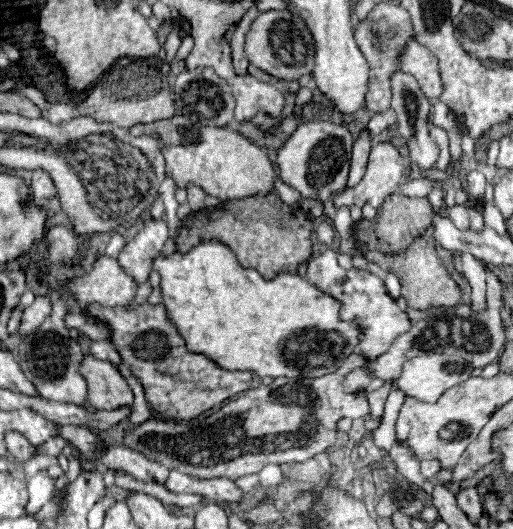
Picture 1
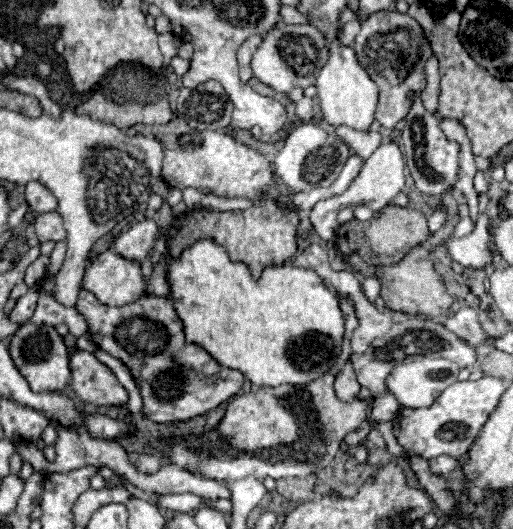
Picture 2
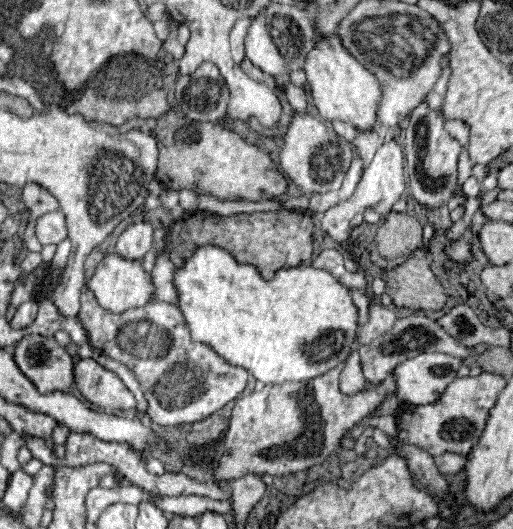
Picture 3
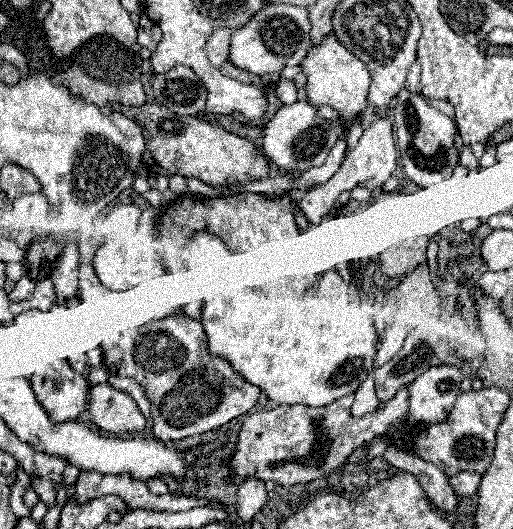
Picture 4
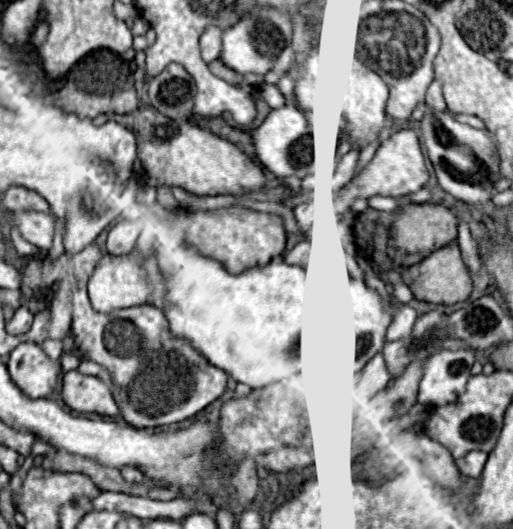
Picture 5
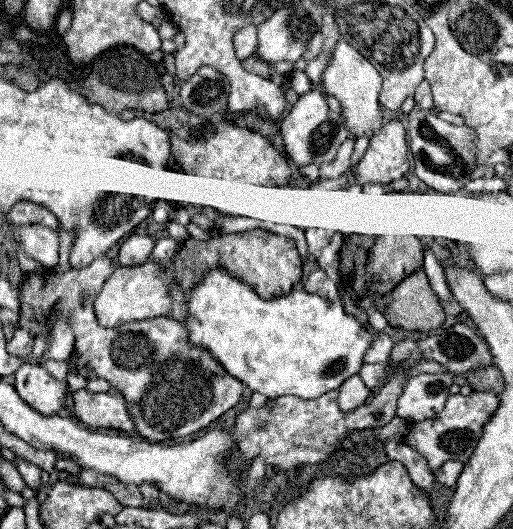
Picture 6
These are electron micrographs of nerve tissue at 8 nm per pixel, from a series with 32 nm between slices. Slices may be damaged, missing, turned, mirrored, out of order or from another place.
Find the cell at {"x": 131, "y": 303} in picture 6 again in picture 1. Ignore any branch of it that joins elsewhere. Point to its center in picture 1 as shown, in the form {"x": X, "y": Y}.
{"x": 110, "y": 286}

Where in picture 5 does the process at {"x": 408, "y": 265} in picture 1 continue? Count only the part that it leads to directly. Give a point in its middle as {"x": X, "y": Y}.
{"x": 441, "y": 279}

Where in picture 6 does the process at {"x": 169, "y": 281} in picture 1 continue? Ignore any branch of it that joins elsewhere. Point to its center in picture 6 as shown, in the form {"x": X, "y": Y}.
{"x": 300, "y": 349}

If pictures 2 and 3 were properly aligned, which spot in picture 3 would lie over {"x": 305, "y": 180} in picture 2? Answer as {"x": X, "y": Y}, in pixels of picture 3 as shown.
{"x": 316, "y": 182}

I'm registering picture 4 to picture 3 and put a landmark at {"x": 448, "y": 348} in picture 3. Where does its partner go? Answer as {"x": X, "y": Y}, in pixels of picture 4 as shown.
{"x": 450, "y": 359}

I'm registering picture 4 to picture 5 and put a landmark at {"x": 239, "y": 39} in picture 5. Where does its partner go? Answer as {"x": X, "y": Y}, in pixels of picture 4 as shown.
{"x": 251, "y": 40}

